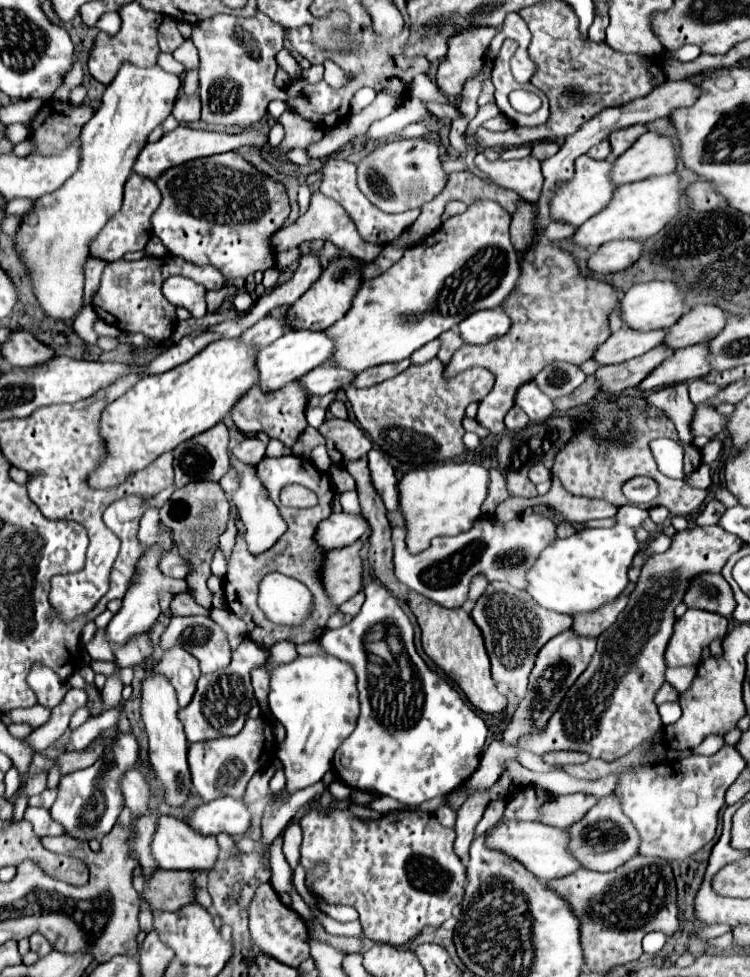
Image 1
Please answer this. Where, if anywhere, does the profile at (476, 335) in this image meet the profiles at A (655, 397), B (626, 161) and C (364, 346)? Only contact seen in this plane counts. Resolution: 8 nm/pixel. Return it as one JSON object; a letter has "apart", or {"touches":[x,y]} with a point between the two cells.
{"A":"apart","B":"apart","C":{"touches":[478,311]}}

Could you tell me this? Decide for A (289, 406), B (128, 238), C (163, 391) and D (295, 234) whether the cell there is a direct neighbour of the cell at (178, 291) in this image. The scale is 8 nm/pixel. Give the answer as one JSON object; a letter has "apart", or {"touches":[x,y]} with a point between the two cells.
{"A":"apart","B":"apart","C":"apart","D":"apart"}

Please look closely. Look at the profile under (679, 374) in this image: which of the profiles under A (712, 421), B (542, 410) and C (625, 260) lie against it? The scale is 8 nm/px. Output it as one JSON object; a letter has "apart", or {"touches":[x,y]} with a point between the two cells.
{"A":"apart","B":"apart","C":"apart"}

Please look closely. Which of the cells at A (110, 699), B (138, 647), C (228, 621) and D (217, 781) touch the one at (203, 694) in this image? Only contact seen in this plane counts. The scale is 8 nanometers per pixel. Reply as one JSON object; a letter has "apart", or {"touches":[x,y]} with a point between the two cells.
{"A":"apart","B":"apart","C":{"touches":[238,644]},"D":{"touches":[219,737]}}

